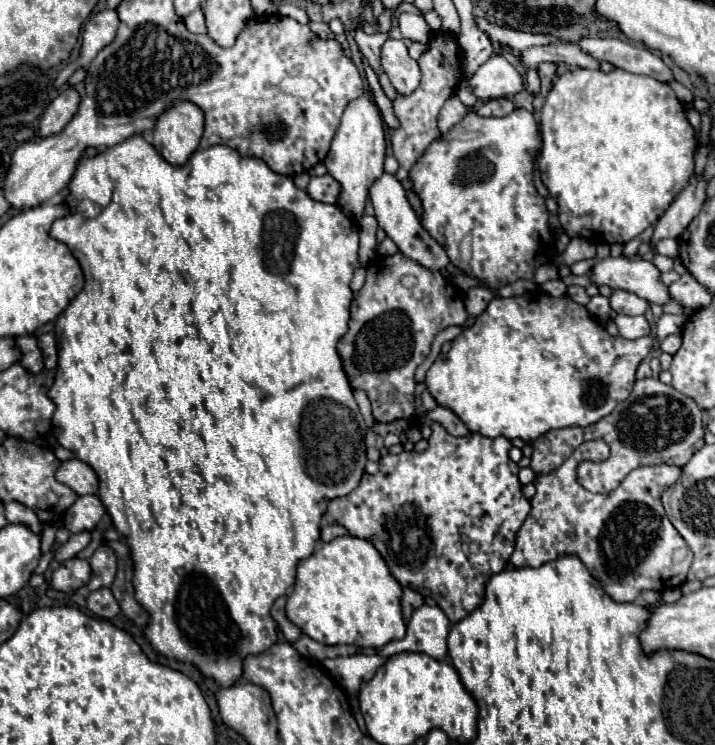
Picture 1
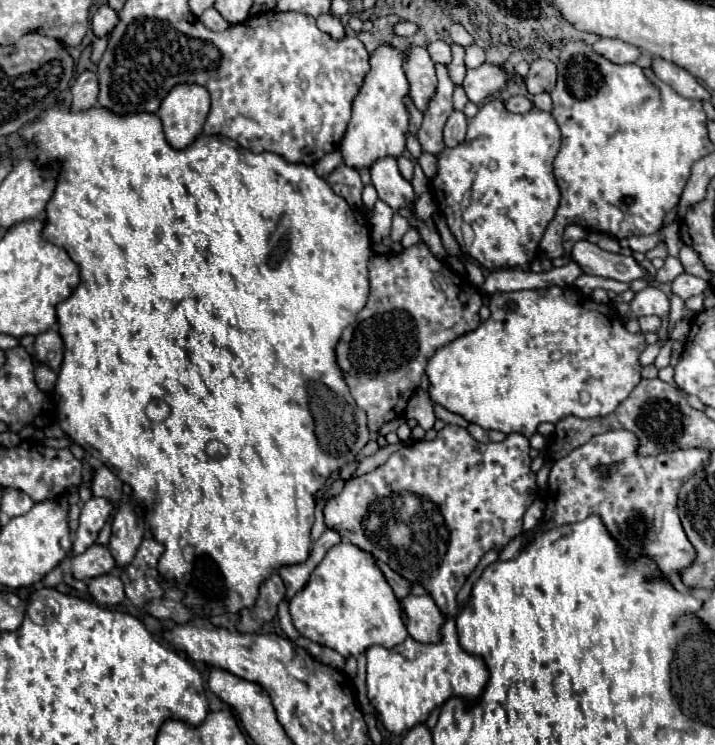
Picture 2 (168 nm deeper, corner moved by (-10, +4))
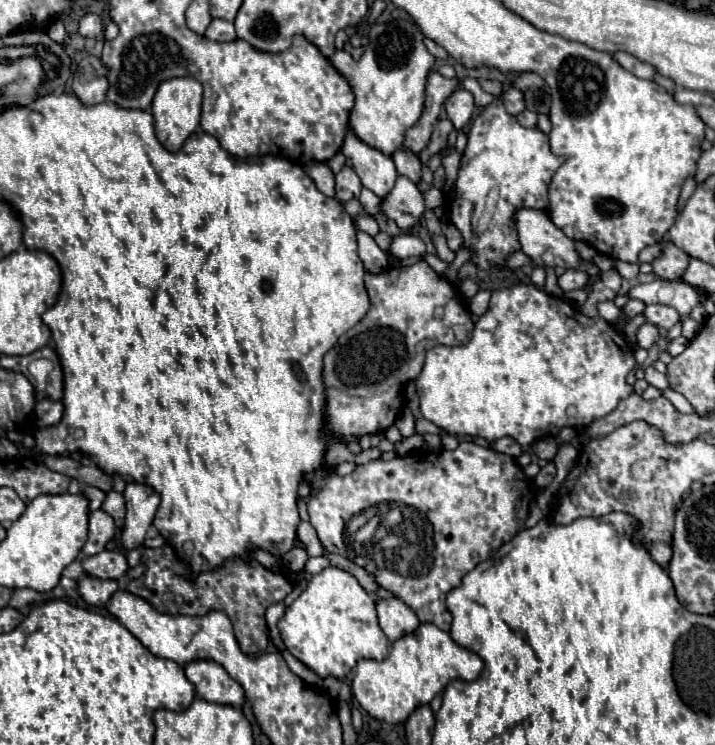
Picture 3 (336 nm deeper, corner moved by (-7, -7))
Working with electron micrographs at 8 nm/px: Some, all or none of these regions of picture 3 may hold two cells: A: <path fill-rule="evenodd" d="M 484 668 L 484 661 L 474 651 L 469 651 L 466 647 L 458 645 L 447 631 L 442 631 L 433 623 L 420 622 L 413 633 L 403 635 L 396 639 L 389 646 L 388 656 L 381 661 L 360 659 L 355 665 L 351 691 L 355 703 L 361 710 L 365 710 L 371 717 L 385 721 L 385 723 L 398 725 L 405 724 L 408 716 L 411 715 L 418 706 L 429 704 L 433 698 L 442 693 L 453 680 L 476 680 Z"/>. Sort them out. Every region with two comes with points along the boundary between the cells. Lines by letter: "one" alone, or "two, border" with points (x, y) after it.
A: one

